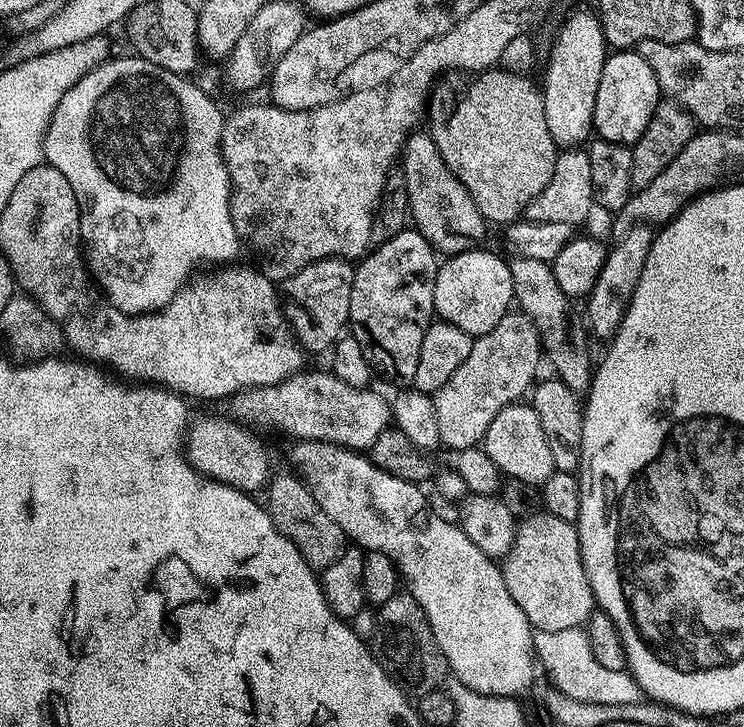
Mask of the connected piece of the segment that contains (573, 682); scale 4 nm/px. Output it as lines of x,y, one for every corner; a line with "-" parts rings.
583,627
570,630
533,631
532,641
536,647
539,663
548,667
548,676
554,688
570,698
596,704
641,703
642,693
631,672
606,670
594,658
591,640

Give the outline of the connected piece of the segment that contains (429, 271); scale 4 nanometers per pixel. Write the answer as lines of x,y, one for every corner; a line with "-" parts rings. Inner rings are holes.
405,230
394,234
389,238
385,244
373,247
355,265
355,273
353,276
353,292
350,294
350,310
348,323
350,325
350,335
352,335
357,342
362,346
364,356
372,365
377,373
380,372
388,380
393,380
394,383
400,384
396,386
408,386
412,384
414,378
414,370
418,370
418,350
422,350
422,338
426,334
426,330
434,323
434,313
436,307
434,306
434,284
436,282
436,269
438,267
438,253
432,247
432,243
427,240
424,235
415,230

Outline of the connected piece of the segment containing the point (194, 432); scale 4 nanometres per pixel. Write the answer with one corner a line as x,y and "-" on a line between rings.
231,419
204,420
193,427
186,436
186,455
189,464
203,476
223,484
233,484
241,492
256,494
269,483
268,452
264,444
251,432
251,427
241,426

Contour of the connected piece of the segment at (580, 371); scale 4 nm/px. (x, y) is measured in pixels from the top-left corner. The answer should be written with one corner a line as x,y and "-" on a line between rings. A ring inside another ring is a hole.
516,256
510,264
512,270
512,294
519,309
529,316
540,331
542,352
552,363
555,379
566,382
570,390
578,394
587,393
592,385
594,360
588,357
589,335
583,323
568,317
568,304
570,298
558,286
558,282
552,273
552,265
549,261
538,258
526,258

